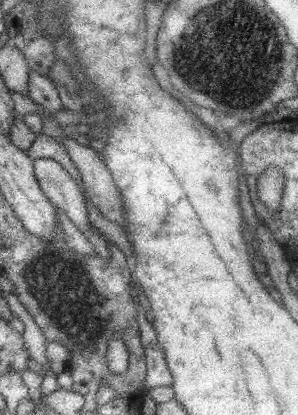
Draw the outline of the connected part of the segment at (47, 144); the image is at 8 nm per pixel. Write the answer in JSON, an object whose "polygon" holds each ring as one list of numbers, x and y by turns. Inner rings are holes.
{"polygon":[[37,134,29,145,26,155,34,159,47,158,54,159,57,163,60,163,63,166,65,171,69,172,69,175,73,179,79,181,79,172,75,167,75,164,69,159,69,154,67,150,63,149,63,146,57,142,57,140,49,137,45,134]]}

